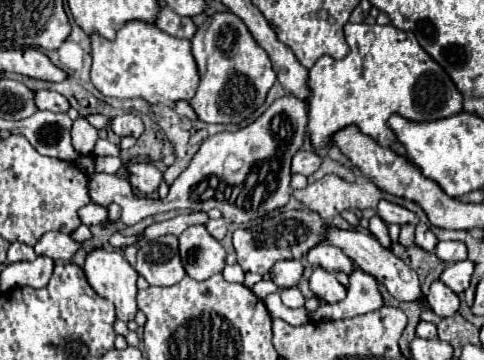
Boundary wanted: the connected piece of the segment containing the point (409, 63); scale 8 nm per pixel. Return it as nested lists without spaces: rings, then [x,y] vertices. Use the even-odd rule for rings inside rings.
[[[345,24],[345,36],[351,52],[343,60],[333,58],[319,58],[315,66],[309,70],[309,122],[307,132],[311,146],[315,150],[325,148],[333,142],[333,134],[347,128],[357,126],[361,134],[367,134],[373,138],[379,146],[387,146],[399,156],[405,156],[403,144],[397,140],[395,132],[389,128],[387,120],[393,114],[399,114],[413,122],[429,122],[435,118],[449,118],[453,114],[461,112],[461,94],[457,92],[451,78],[445,74],[445,70],[419,46],[413,32],[397,30],[393,24],[379,26],[379,24]]]

